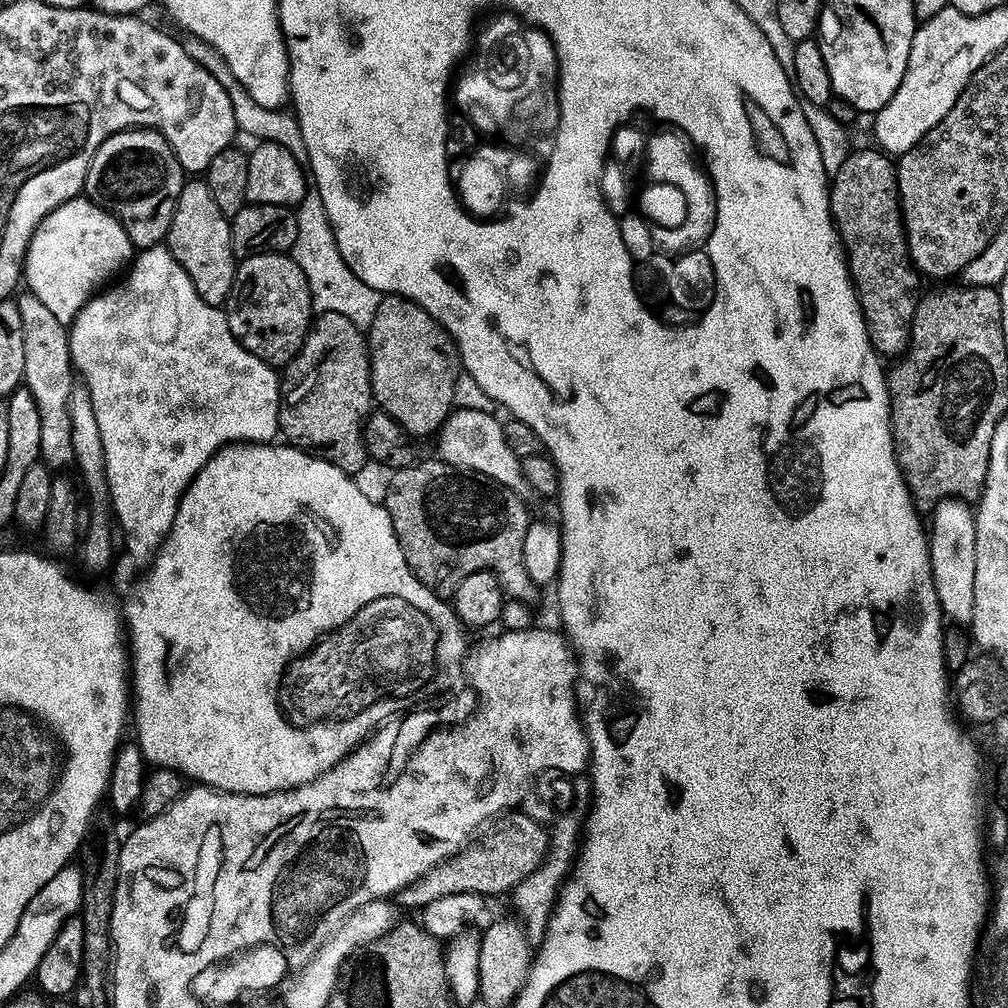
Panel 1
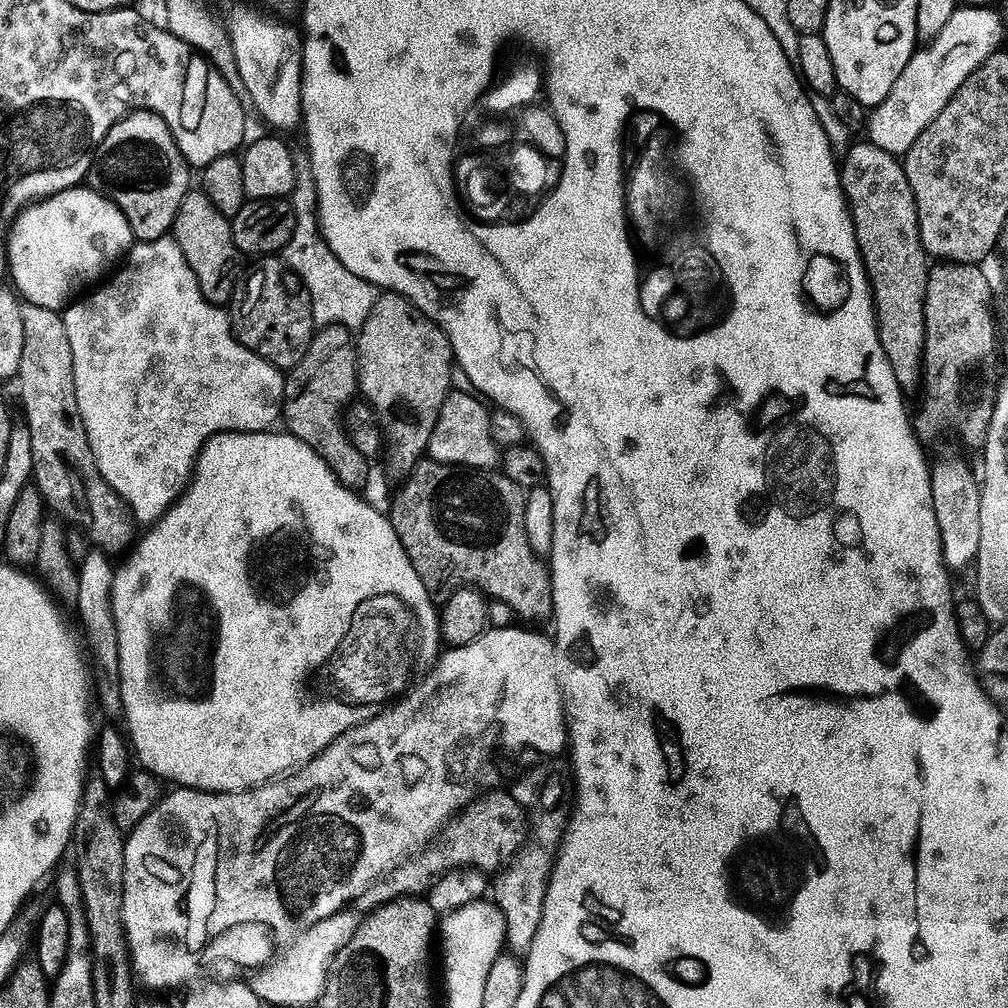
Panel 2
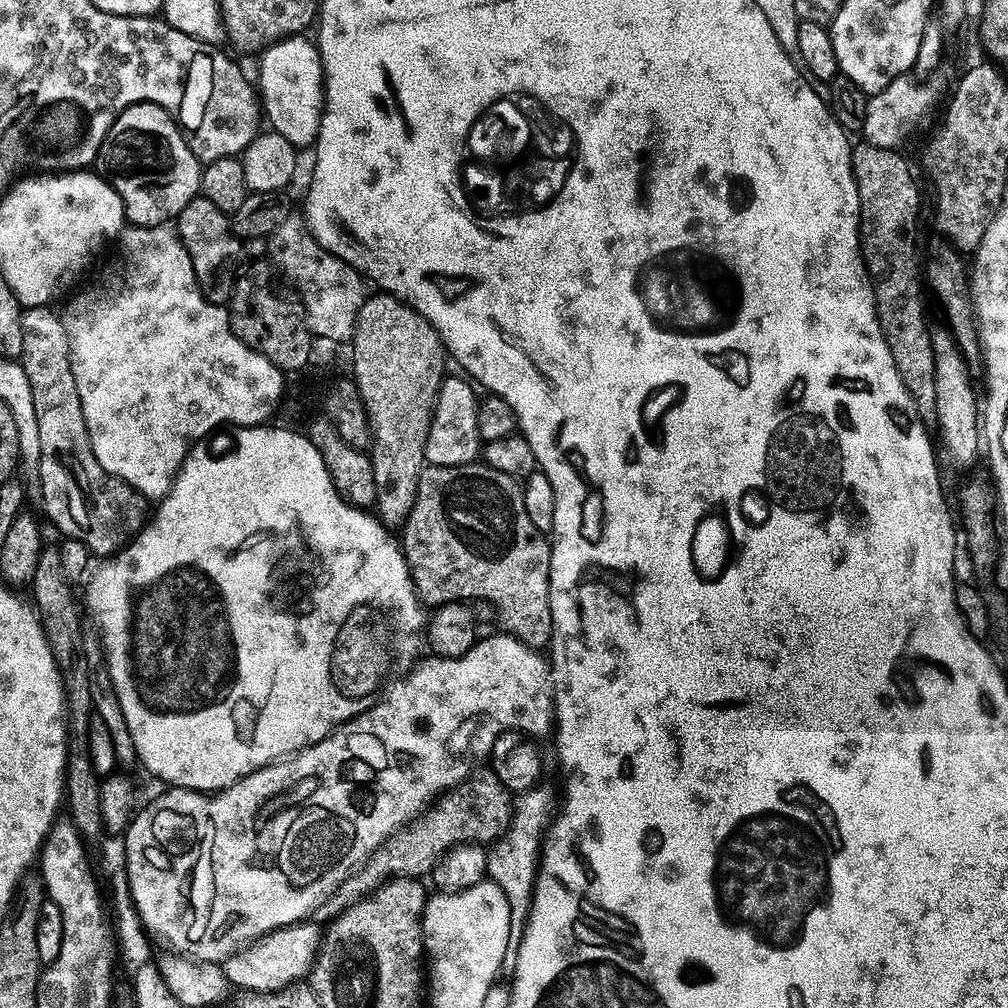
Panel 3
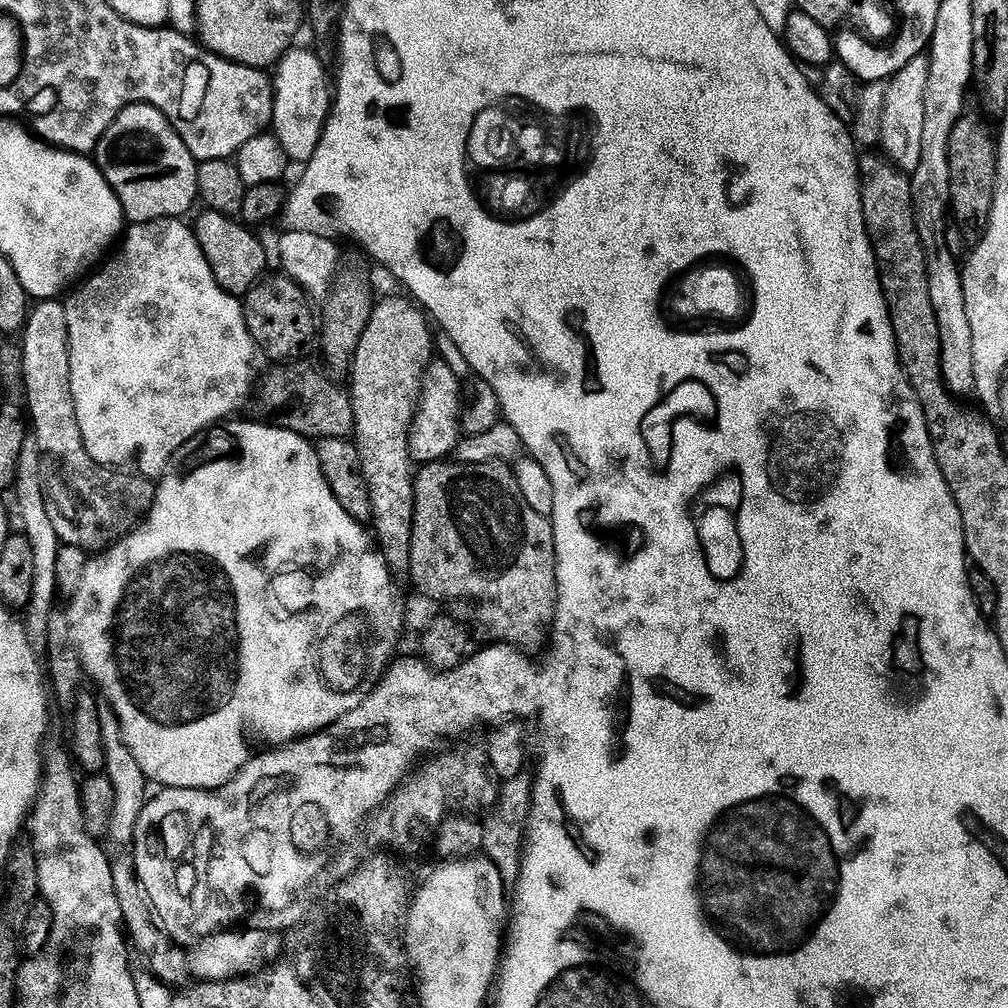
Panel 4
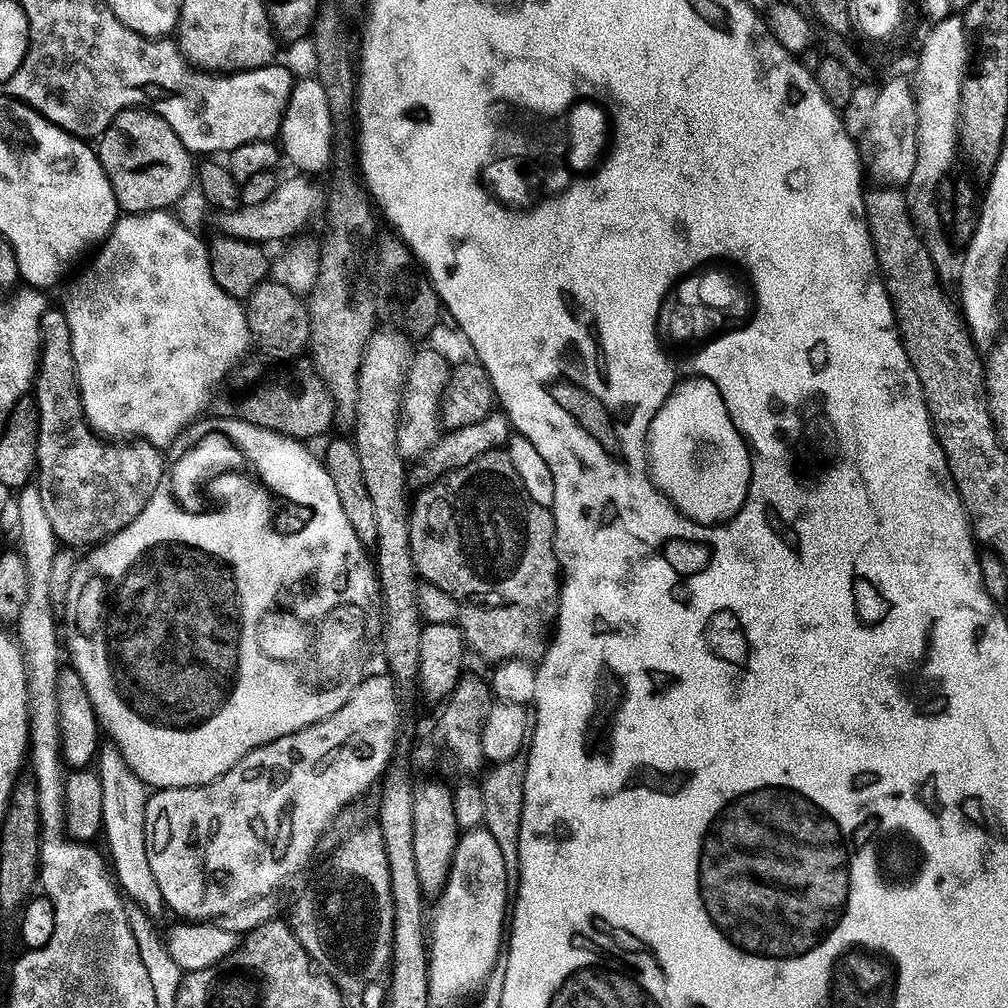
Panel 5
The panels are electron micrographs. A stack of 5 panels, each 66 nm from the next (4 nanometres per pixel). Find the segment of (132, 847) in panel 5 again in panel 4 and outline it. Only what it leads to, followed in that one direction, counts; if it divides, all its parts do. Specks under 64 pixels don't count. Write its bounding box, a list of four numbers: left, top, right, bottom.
[97,700,185,972]

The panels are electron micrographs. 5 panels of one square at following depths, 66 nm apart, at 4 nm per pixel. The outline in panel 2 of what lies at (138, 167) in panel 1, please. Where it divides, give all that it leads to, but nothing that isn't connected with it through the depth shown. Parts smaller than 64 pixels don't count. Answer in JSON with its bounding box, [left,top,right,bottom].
[100,112,193,241]

